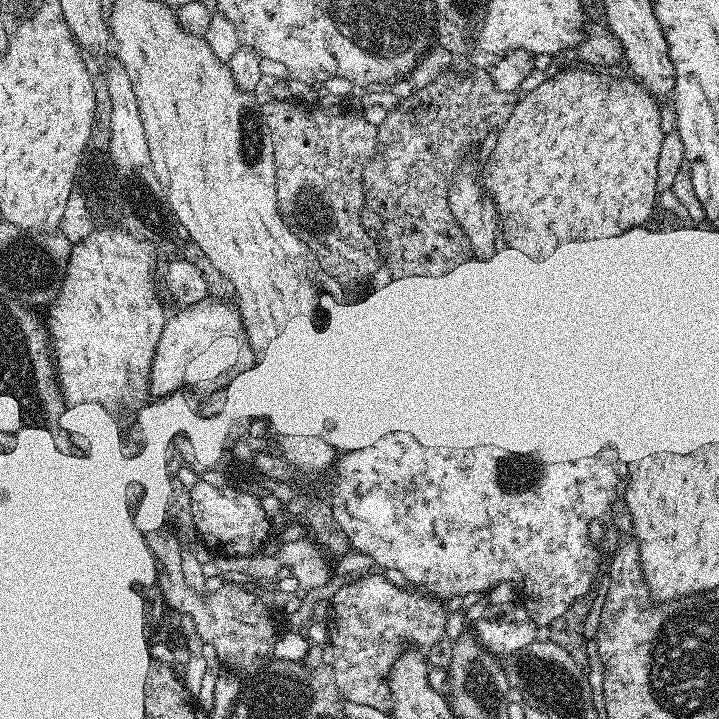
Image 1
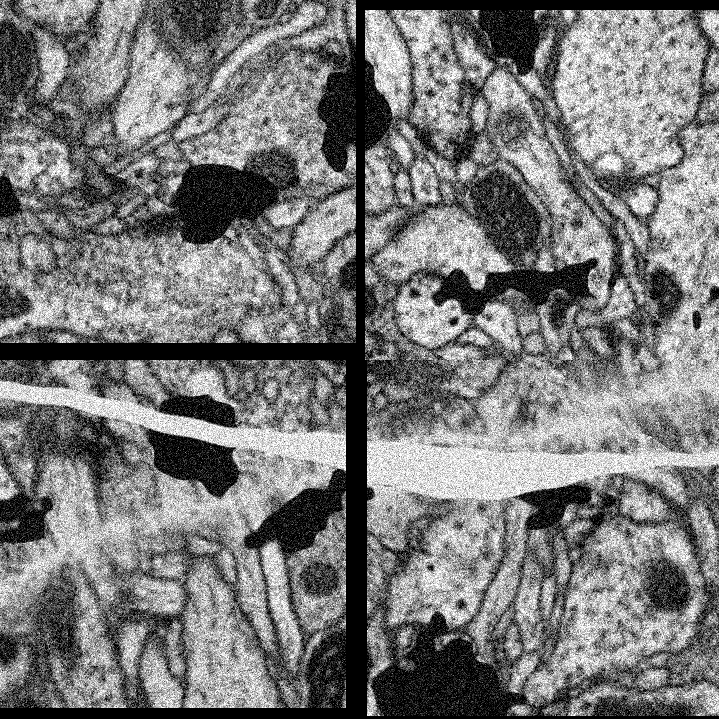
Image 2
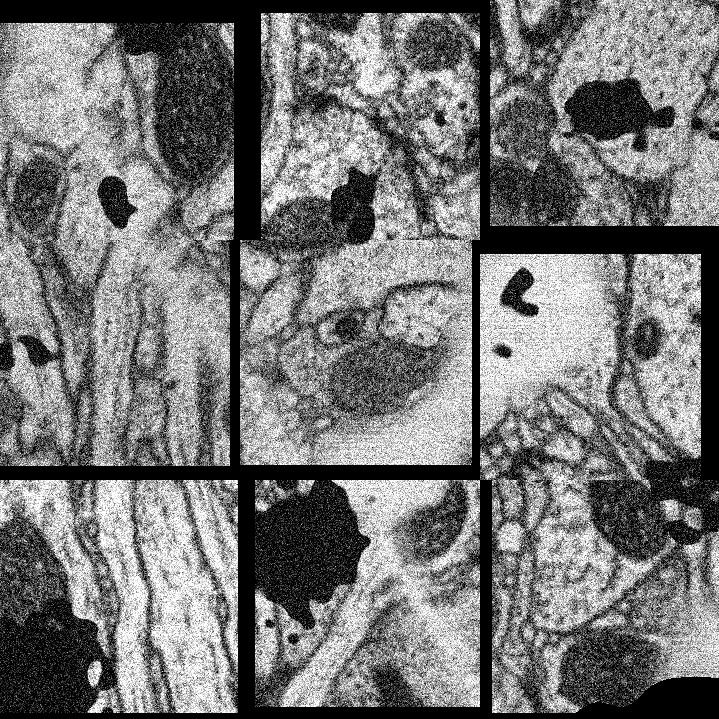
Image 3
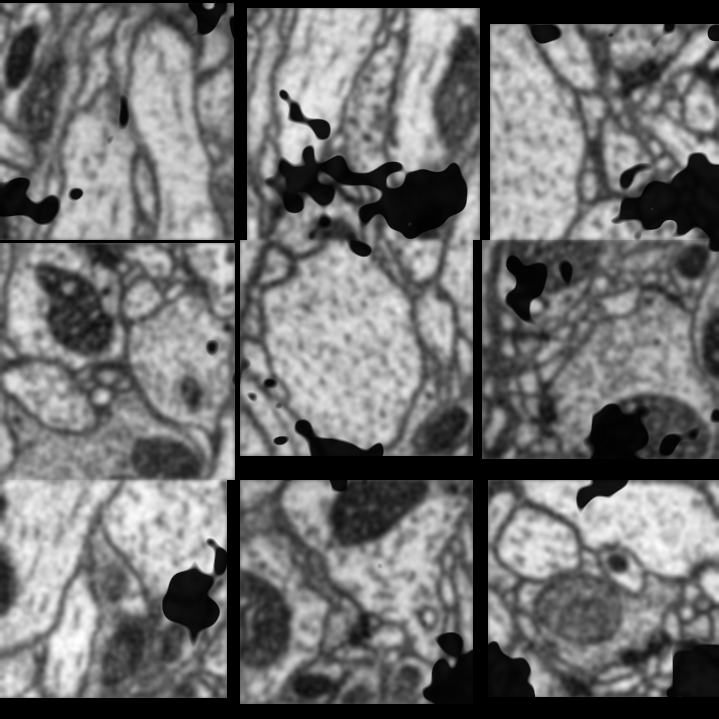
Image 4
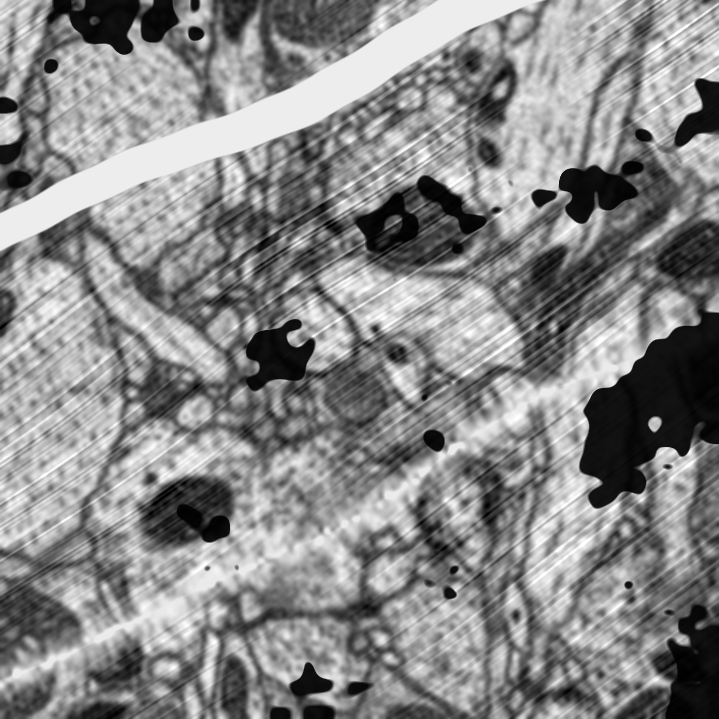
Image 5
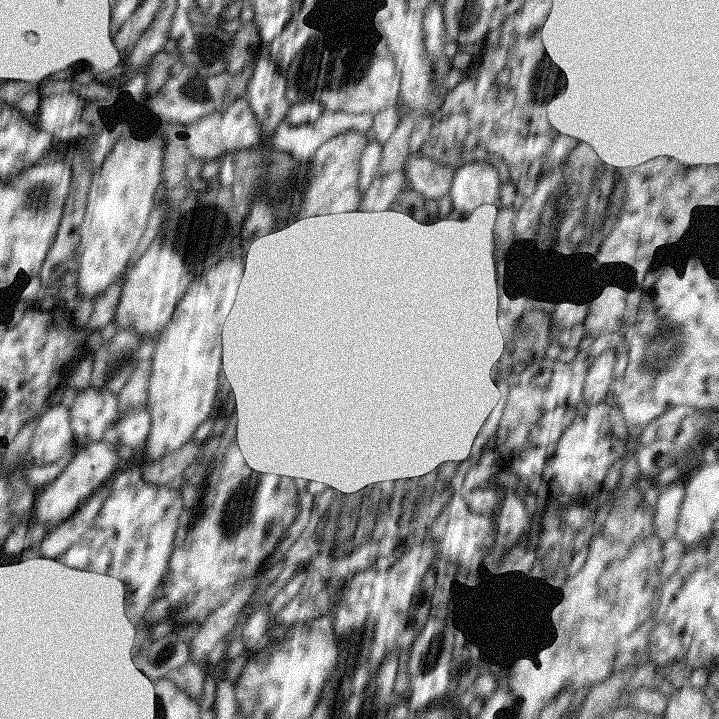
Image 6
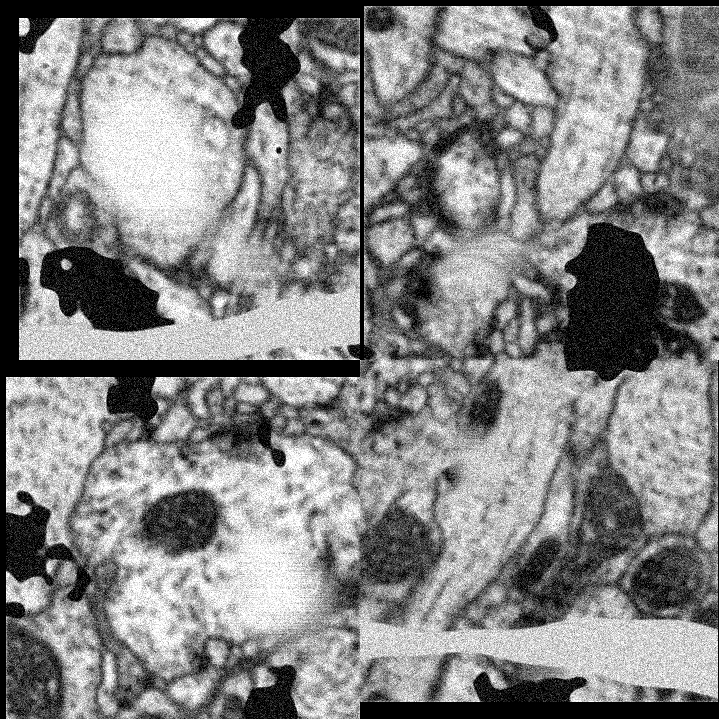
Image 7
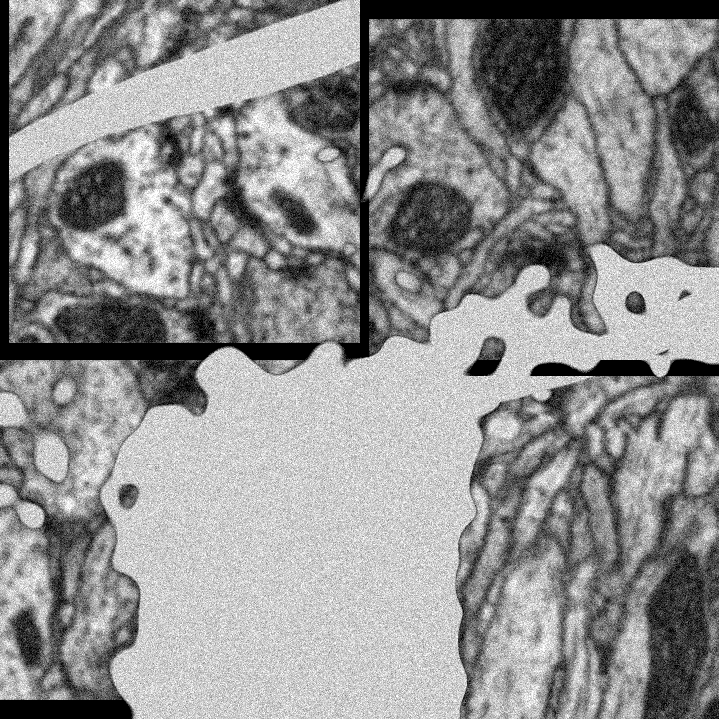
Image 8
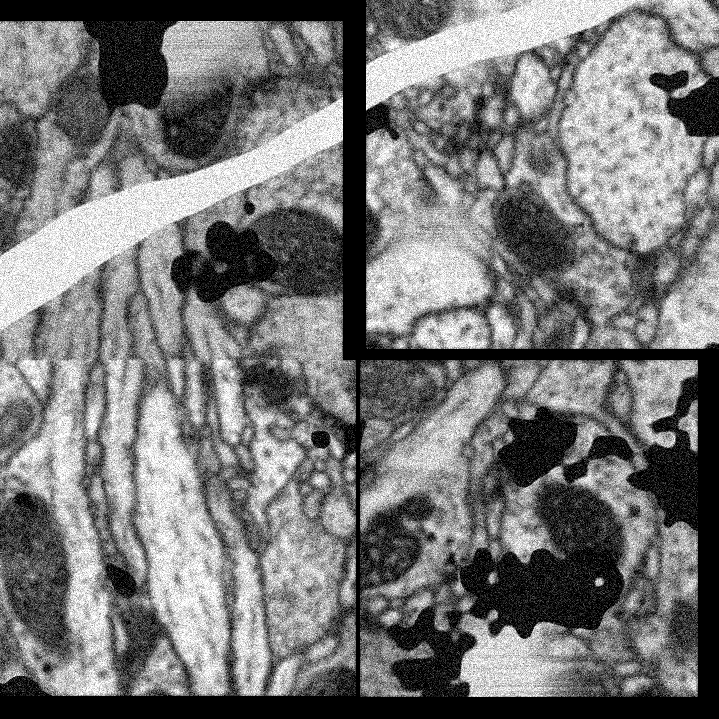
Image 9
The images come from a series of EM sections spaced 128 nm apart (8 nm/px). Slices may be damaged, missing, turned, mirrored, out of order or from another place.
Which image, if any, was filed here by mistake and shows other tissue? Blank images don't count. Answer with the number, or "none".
6

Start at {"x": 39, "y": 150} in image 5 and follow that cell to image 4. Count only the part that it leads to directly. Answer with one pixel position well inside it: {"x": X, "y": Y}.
{"x": 252, "y": 355}

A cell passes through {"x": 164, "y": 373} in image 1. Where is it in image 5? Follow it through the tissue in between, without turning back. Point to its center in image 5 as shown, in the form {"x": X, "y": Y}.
{"x": 468, "y": 334}

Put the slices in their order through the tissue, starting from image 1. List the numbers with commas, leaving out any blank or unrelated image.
1, 7, 5, 4, 9, 3, 8, 2

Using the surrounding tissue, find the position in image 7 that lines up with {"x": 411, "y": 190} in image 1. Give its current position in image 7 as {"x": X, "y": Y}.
{"x": 337, "y": 172}

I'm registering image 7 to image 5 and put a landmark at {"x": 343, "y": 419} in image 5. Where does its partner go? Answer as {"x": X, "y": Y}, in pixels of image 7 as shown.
{"x": 318, "y": 446}

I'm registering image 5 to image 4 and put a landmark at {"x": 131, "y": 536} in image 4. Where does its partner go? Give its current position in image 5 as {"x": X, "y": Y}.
{"x": 644, "y": 94}

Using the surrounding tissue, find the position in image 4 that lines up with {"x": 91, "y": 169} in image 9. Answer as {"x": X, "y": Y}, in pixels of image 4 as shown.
{"x": 104, "y": 634}

